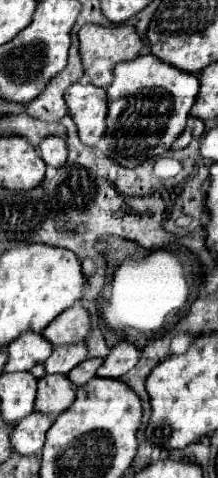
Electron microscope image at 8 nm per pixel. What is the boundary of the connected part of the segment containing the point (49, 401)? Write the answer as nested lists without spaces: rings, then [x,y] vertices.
[[[42,376],[38,380],[38,396],[34,412],[56,416],[74,402],[74,386],[66,376]]]

